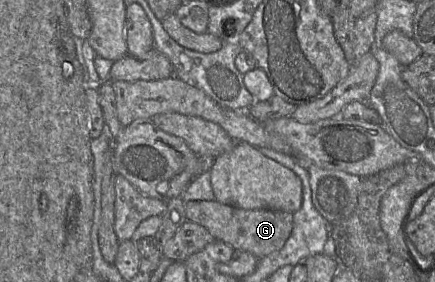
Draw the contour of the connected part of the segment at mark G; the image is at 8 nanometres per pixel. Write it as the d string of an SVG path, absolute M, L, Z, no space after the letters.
M194 200L185 203L187 221L204 226L216 240L221 240L235 250L247 251L257 258L265 257L280 250L293 230L293 213L269 209L241 209L223 204L217 200Z

